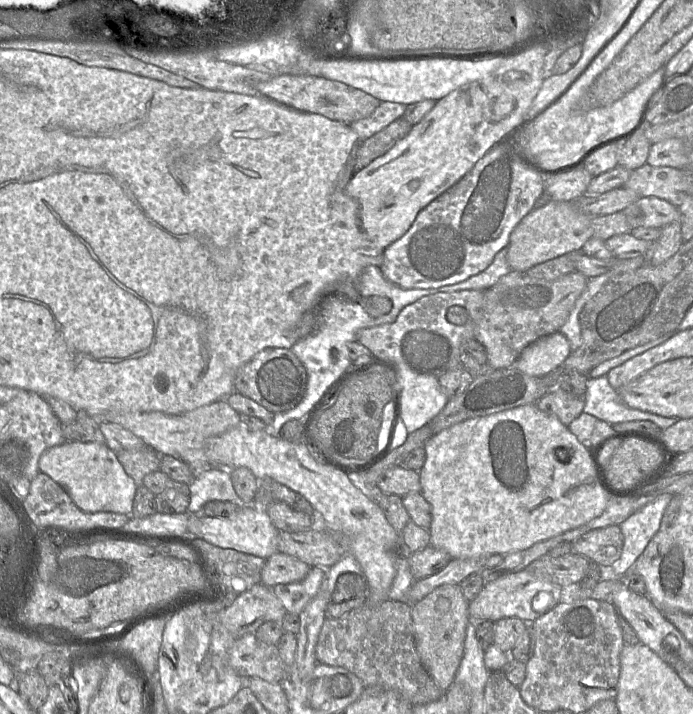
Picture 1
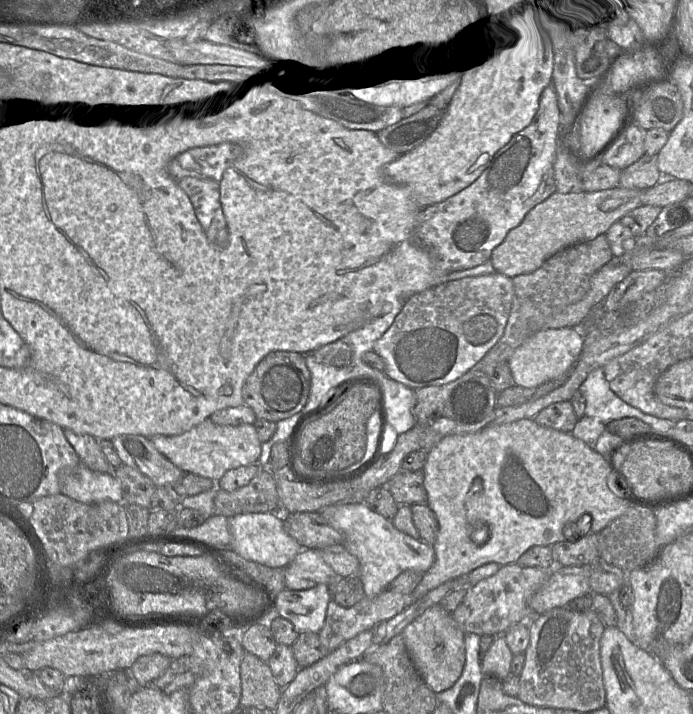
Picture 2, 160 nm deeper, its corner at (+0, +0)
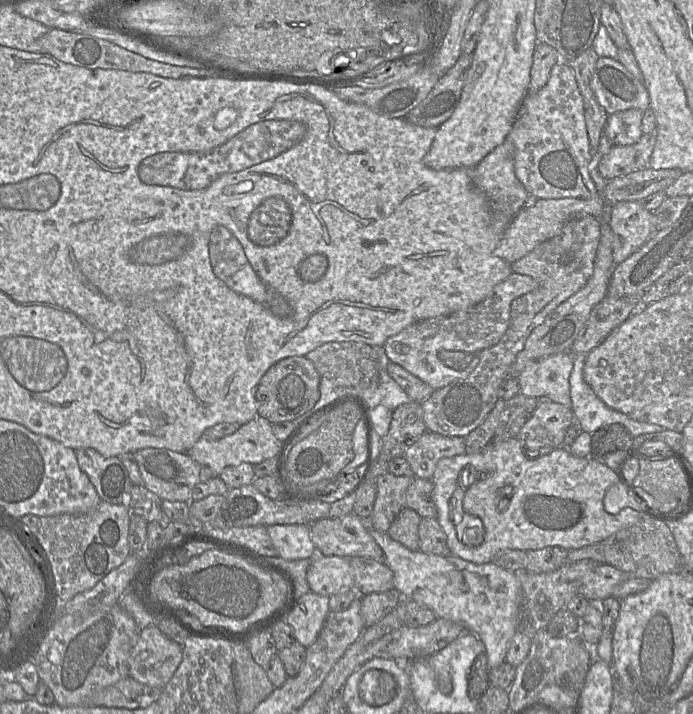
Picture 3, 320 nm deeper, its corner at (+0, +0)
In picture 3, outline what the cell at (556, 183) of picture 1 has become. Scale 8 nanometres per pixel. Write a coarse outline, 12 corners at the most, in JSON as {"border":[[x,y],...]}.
{"border":[[634,145],[613,146],[599,162],[611,181],[636,170]]}

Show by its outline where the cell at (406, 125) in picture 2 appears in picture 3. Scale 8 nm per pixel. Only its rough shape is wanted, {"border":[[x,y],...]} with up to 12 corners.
{"border":[[461,54],[404,119],[438,128],[457,107],[472,54]]}

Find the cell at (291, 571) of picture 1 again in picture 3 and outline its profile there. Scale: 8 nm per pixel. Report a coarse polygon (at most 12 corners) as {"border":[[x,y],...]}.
{"border":[[316,555],[307,571],[321,596],[354,590],[347,558]]}

